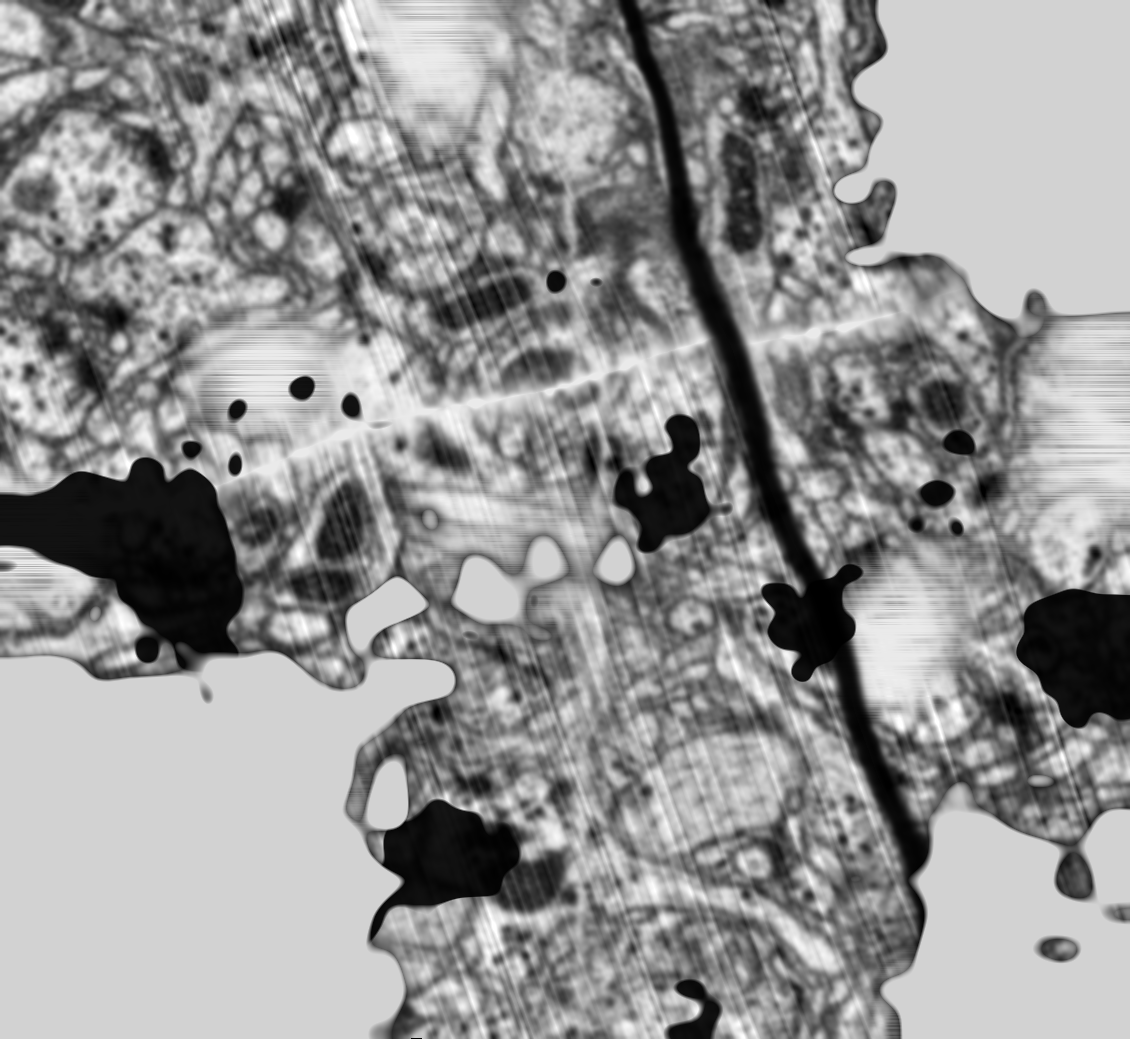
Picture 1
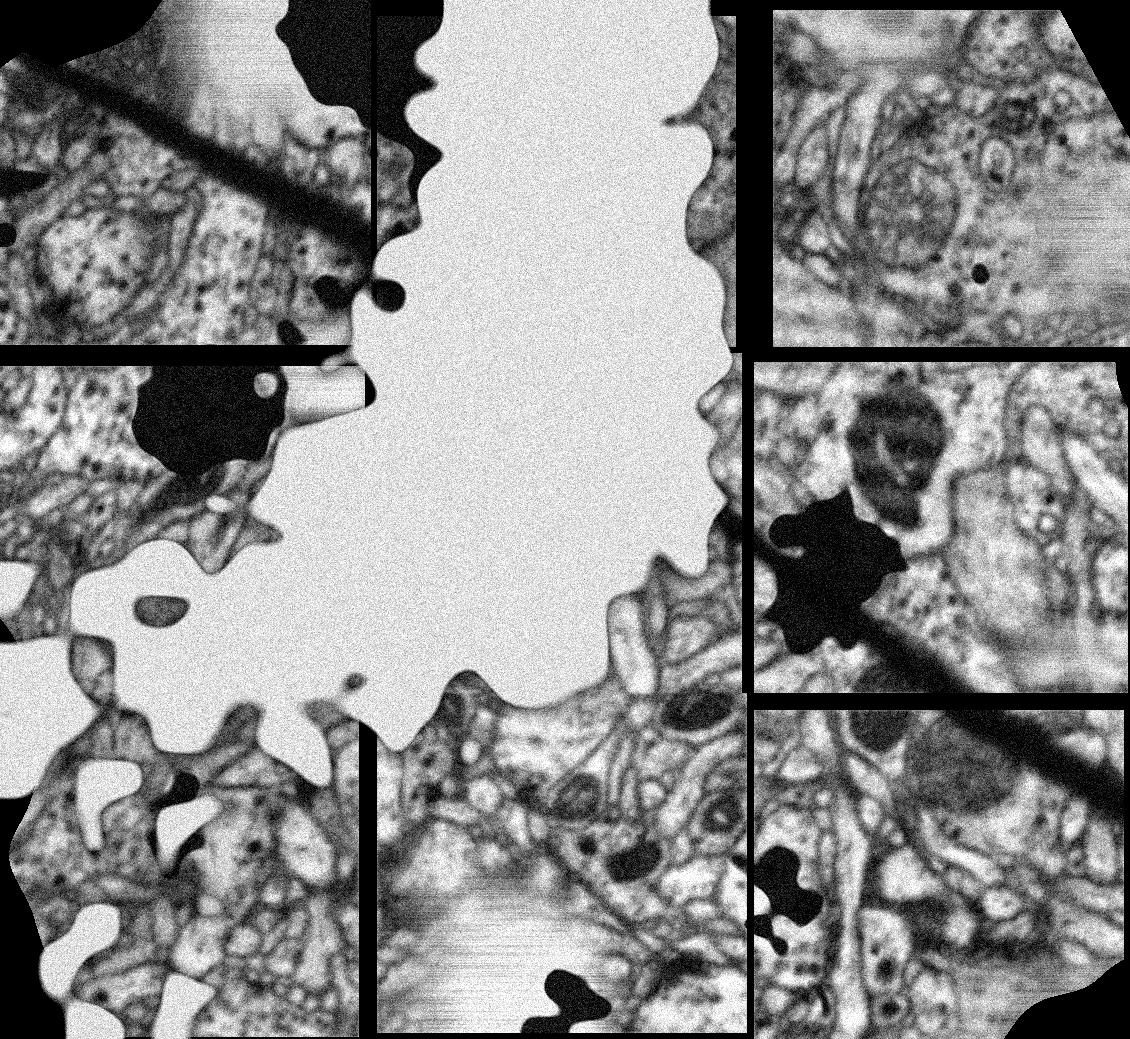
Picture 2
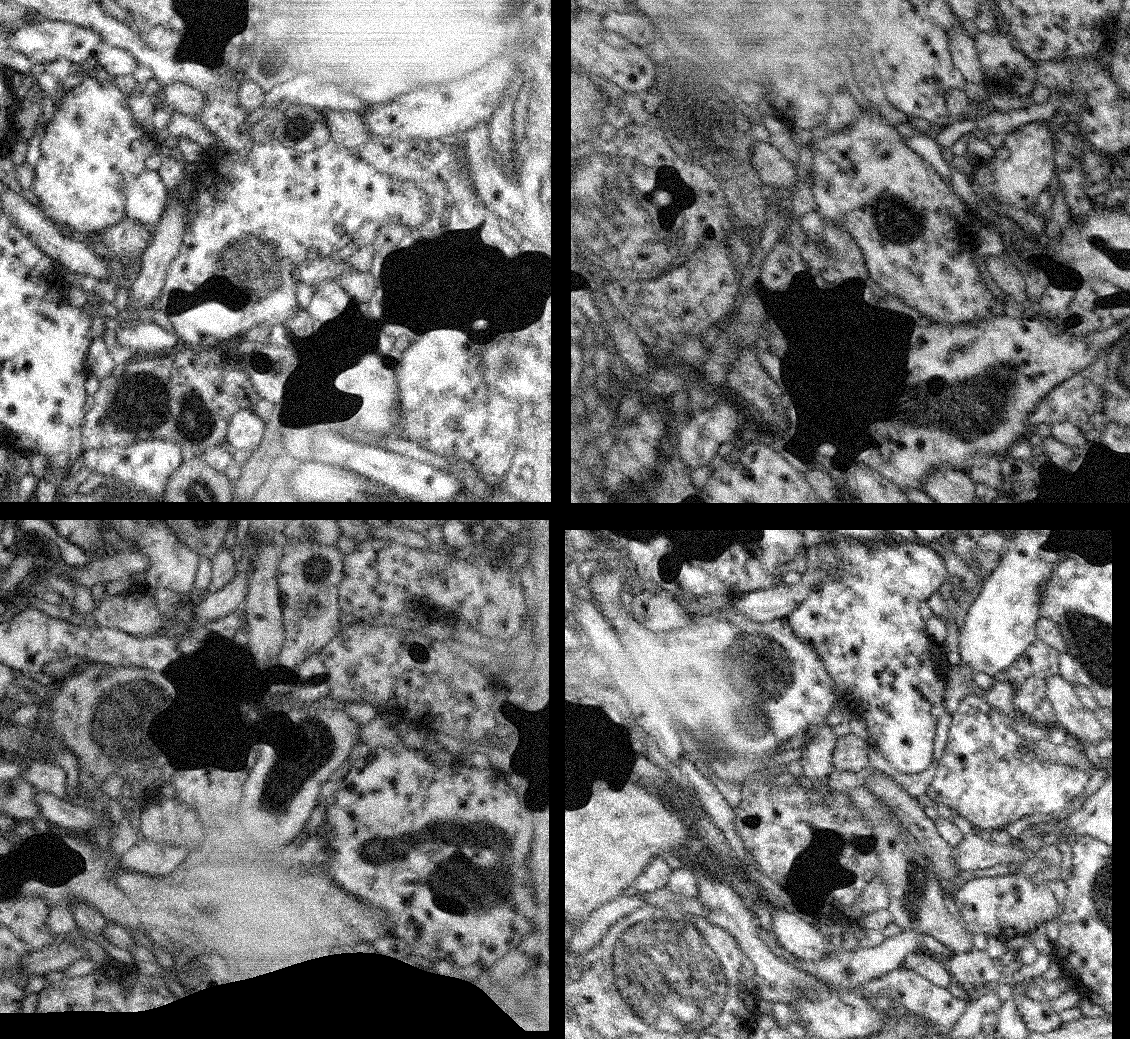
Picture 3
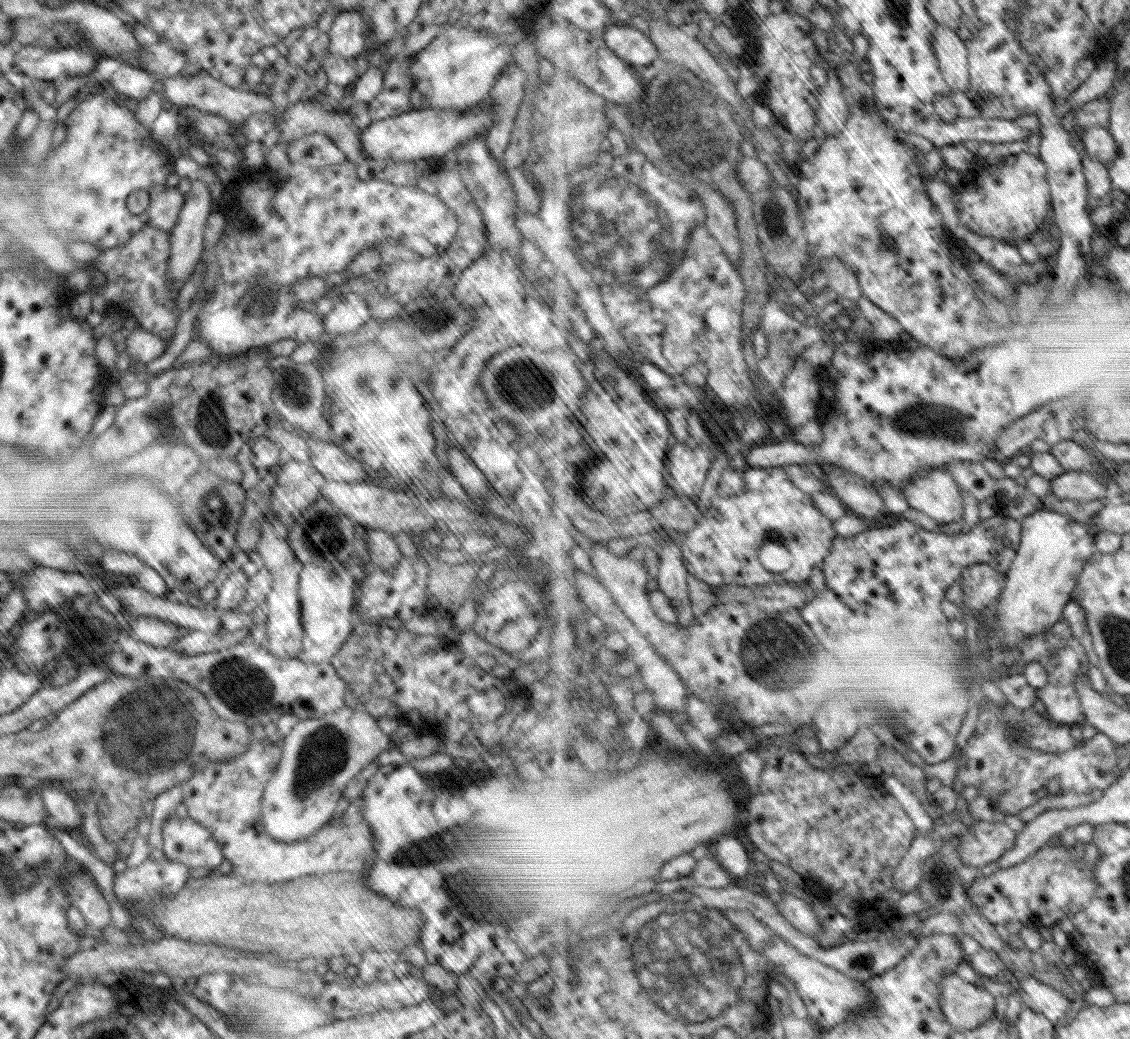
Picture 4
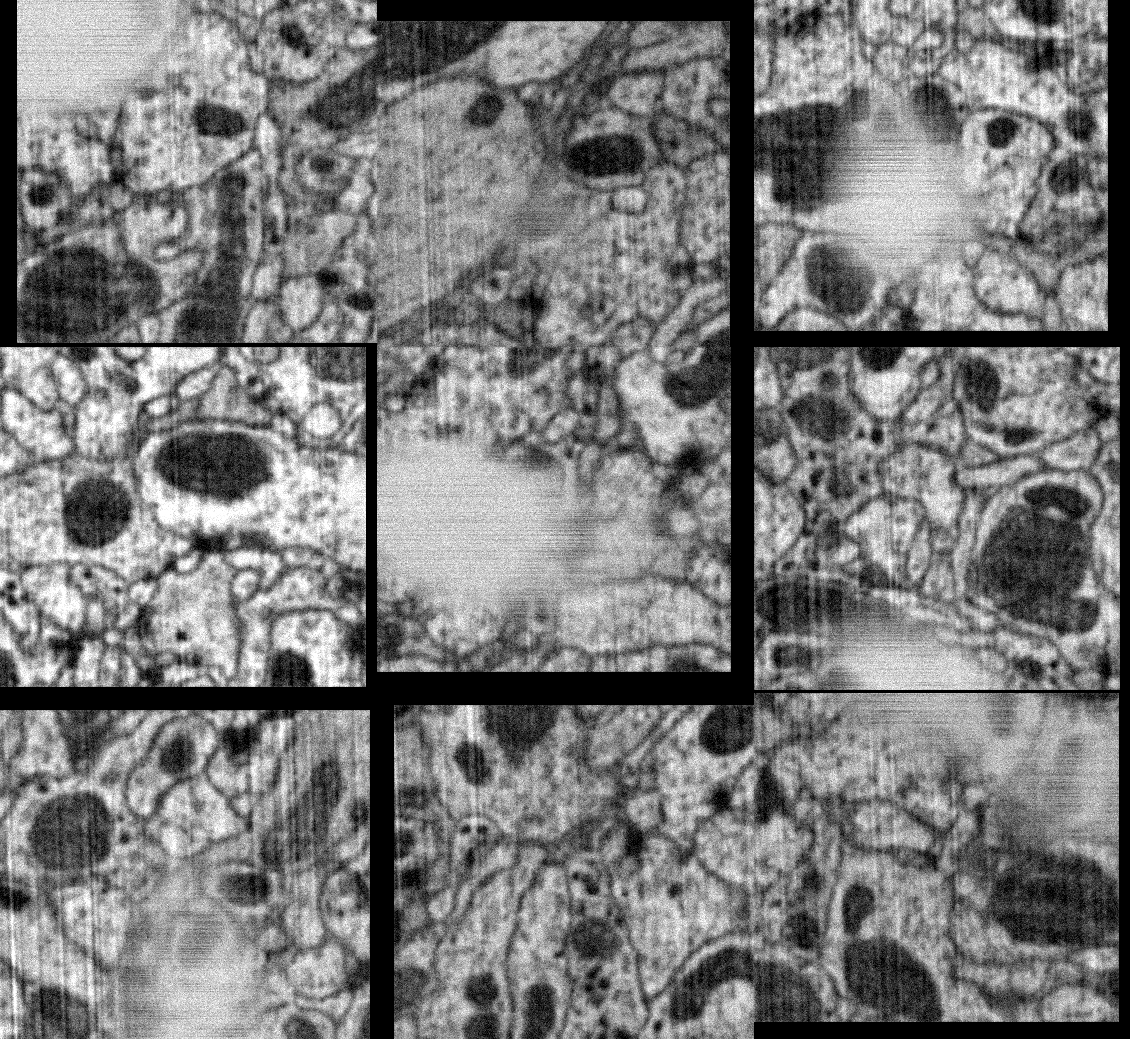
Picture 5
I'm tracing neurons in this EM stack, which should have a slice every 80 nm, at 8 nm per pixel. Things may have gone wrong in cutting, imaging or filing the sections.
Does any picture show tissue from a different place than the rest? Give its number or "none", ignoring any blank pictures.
5

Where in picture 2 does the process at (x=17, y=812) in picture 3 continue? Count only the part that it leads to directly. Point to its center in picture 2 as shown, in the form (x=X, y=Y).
(x=1100, y=845)

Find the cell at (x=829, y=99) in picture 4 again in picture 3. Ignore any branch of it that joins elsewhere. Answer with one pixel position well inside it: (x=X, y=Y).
(x=845, y=111)

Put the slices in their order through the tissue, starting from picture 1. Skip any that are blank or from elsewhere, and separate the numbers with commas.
1, 2, 4, 3

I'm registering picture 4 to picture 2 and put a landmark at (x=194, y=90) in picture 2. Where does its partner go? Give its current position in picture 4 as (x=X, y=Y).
(x=1129, y=434)

